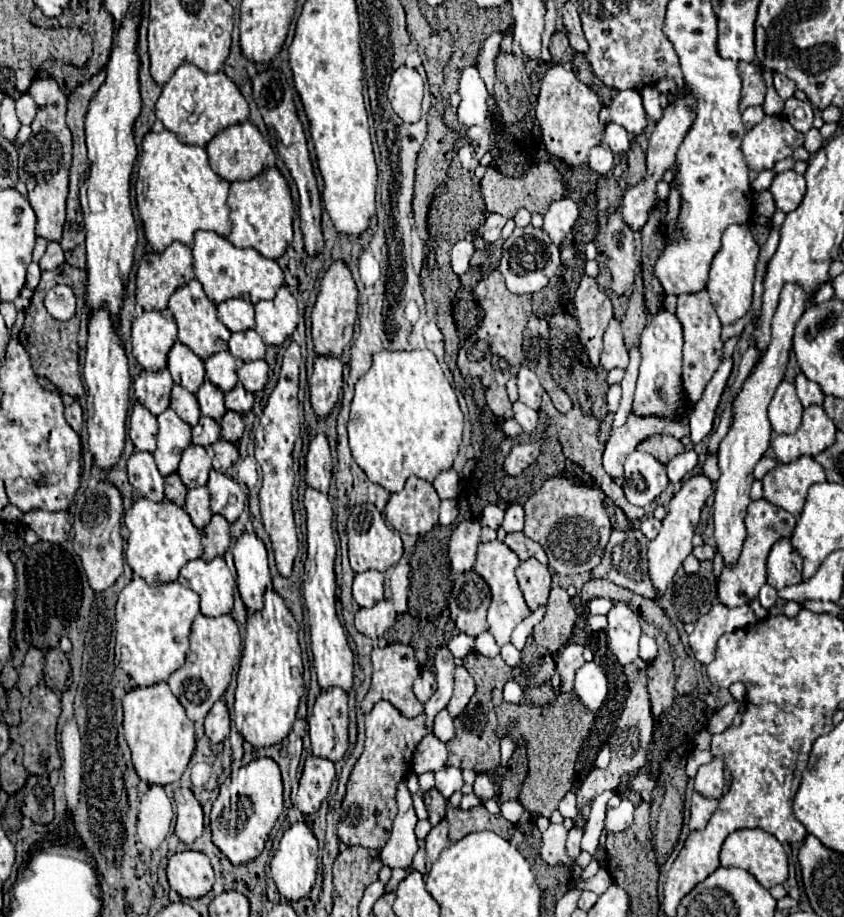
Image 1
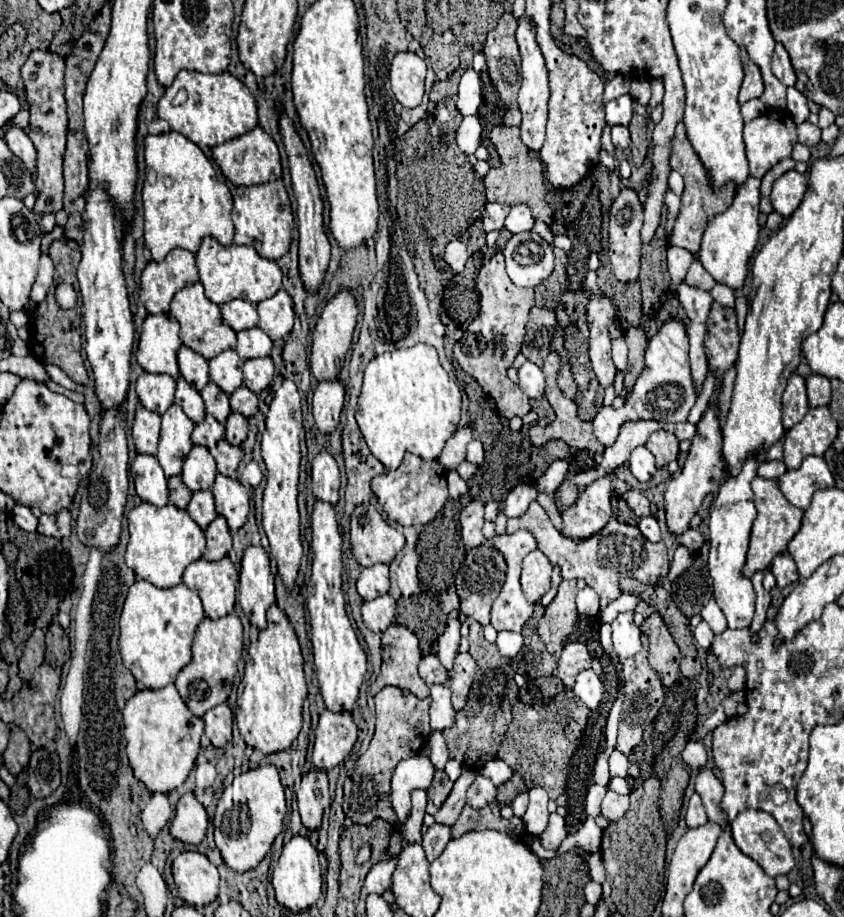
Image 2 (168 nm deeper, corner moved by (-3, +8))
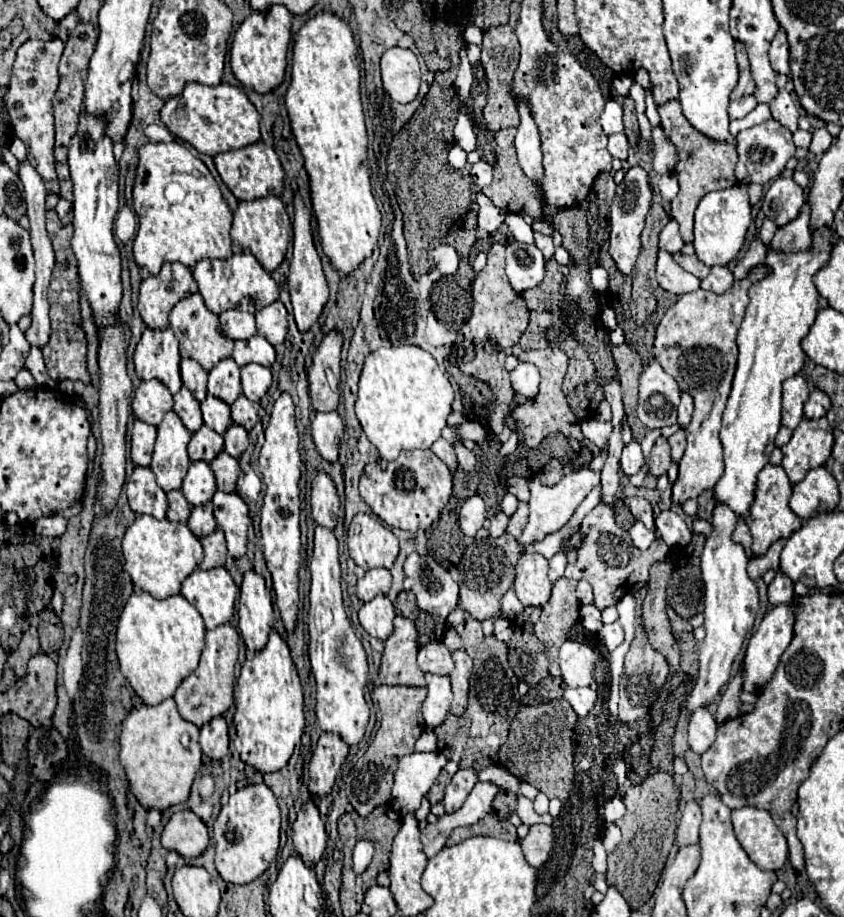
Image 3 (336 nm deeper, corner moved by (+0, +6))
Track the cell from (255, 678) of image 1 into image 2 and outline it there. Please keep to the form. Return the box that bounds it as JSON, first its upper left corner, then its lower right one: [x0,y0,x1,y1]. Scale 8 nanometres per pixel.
[236,604,306,754]

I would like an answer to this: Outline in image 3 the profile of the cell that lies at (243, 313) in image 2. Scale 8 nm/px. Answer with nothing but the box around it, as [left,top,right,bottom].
[219,308,255,340]

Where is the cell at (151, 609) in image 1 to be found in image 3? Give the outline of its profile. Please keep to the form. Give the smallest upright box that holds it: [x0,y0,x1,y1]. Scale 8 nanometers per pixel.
[117,590,205,706]

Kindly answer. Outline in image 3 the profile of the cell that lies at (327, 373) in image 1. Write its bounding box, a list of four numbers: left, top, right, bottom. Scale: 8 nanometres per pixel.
[311,410,343,462]

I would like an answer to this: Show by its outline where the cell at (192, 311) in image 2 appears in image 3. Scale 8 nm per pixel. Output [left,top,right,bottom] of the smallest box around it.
[169,292,233,370]

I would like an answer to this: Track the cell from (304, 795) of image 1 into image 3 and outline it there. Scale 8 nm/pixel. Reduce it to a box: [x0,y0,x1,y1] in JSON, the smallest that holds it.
[293,798,325,868]

